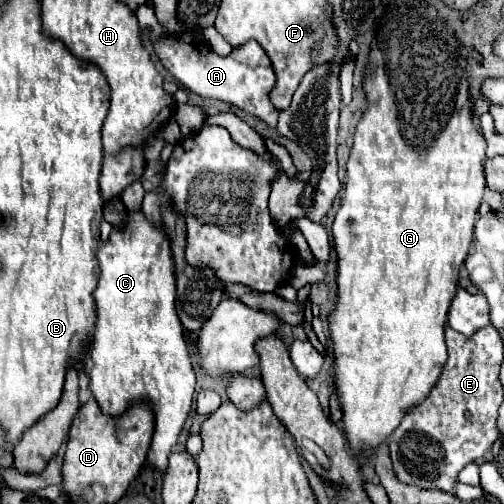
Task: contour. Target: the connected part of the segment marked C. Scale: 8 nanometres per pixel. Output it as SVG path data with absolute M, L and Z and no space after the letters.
M142 208L126 210L128 218L122 228L114 228L108 242L100 242L96 258L100 264L100 278L94 290L96 302L96 328L92 334L92 368L90 368L90 388L102 412L108 416L122 414L132 402L148 400L154 408L156 428L152 436L152 446L148 452L148 462L166 470L168 454L174 450L178 442L178 434L186 422L186 416L192 408L196 374L192 366L192 358L186 348L184 330L176 314L176 278L174 278L174 262L170 252L170 238L164 226L156 226L144 218Z

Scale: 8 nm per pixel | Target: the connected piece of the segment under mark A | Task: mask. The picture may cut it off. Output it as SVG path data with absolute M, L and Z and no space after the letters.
M184 32L160 38L154 44L154 52L160 56L162 64L168 68L168 72L176 78L180 86L188 88L190 92L202 98L216 98L228 102L252 116L262 118L266 124L276 126L280 112L270 102L270 92L276 84L276 74L268 54L256 40L234 48L228 56L218 56L212 54L202 34L192 32L190 36L190 32Z

